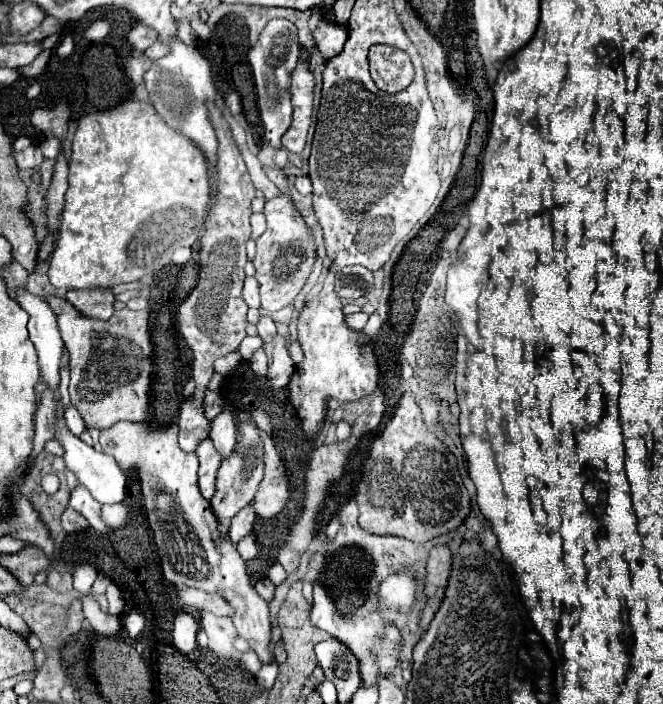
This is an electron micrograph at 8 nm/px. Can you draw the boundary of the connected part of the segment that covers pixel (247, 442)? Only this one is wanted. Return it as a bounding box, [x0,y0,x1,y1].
[212,410,264,532]

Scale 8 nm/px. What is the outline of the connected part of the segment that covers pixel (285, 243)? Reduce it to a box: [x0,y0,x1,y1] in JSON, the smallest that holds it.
[254,196,316,312]

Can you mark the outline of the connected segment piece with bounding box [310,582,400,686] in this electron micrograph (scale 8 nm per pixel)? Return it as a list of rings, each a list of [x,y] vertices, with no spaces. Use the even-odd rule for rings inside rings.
[[[314,582],[314,606],[312,606],[312,614],[310,620],[314,626],[318,626],[320,630],[328,632],[330,636],[338,638],[340,642],[344,642],[354,656],[360,660],[360,674],[362,674],[362,686],[372,686],[378,682],[378,672],[384,676],[390,676],[392,668],[398,664],[396,660],[396,644],[400,642],[398,630],[386,622],[382,622],[380,614],[368,614],[368,616],[342,616],[334,602],[326,596],[326,592],[318,586],[318,582]]]

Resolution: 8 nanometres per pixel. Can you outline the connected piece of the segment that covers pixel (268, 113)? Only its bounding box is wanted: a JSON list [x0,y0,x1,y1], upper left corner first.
[248,18,300,148]

